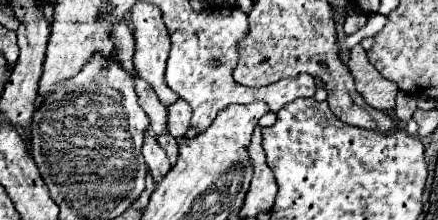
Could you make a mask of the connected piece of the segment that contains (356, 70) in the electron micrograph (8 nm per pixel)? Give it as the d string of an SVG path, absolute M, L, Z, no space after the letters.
M355 45L349 55L349 71L355 79L357 93L373 107L381 111L389 111L395 107L397 85L381 77L381 73L369 63L367 53L361 45Z

